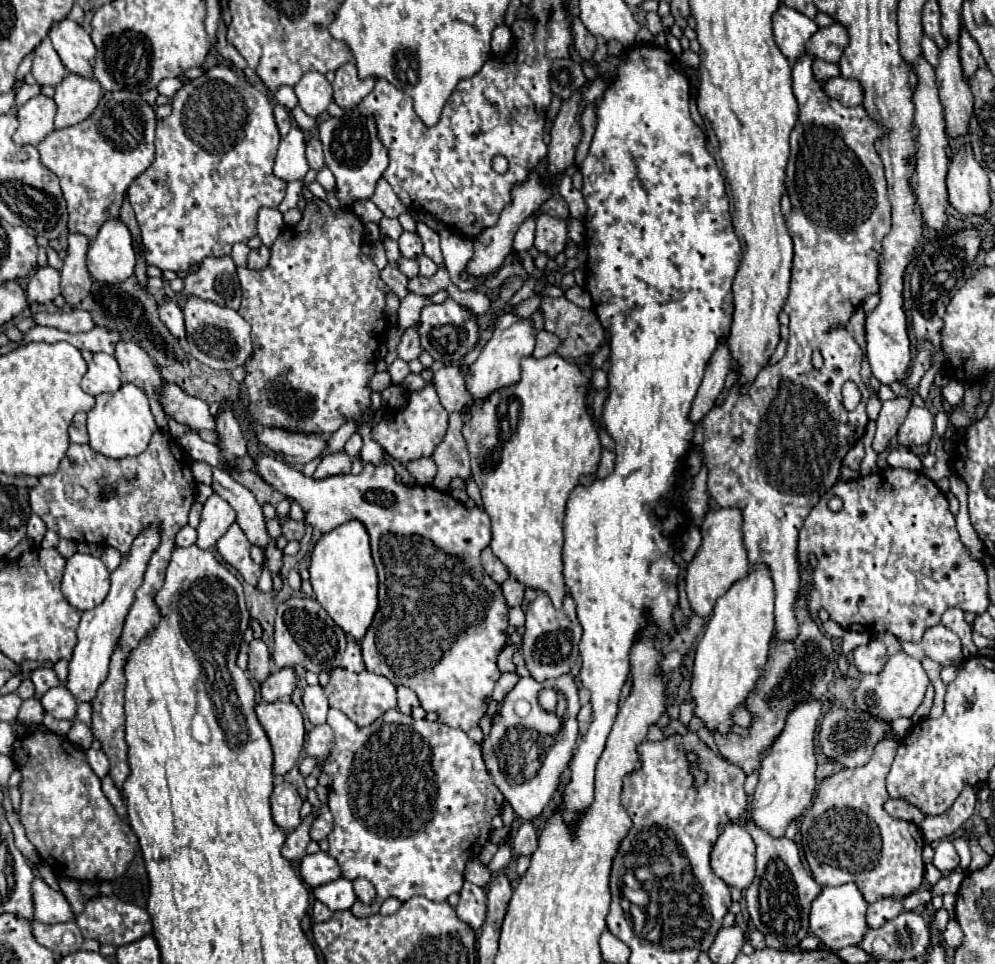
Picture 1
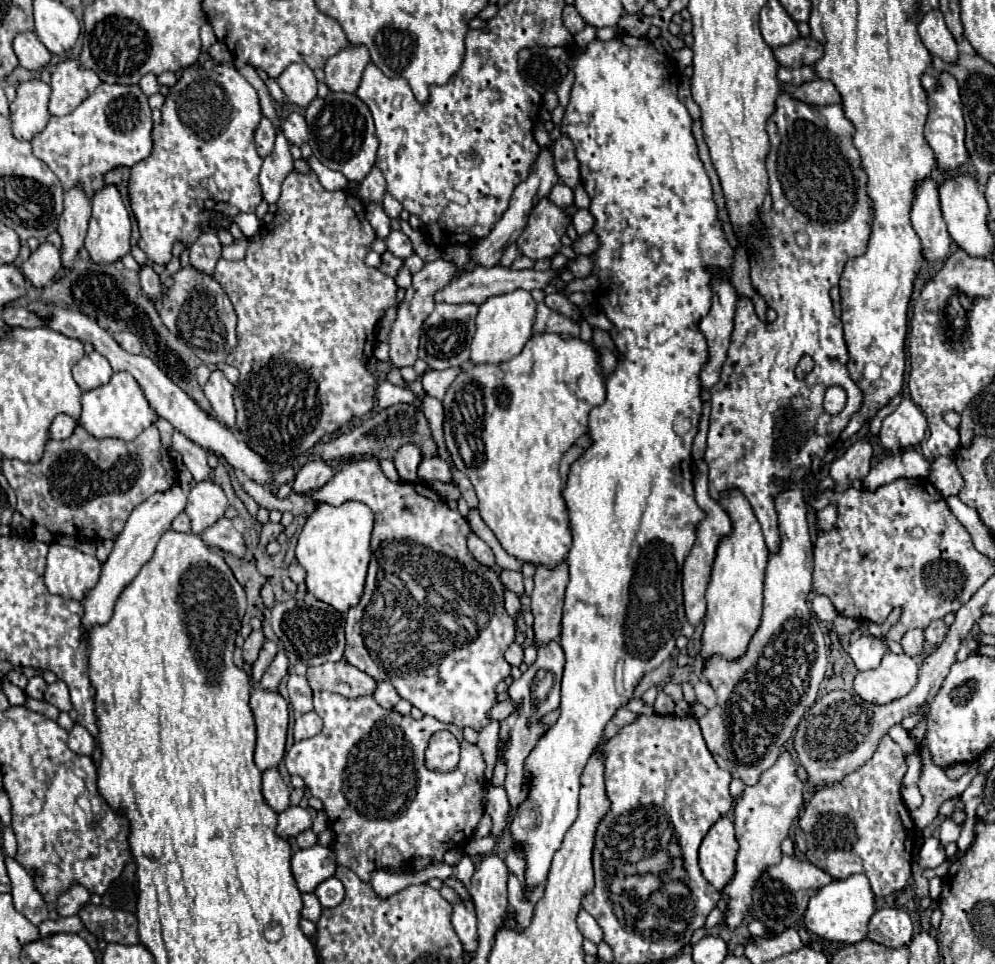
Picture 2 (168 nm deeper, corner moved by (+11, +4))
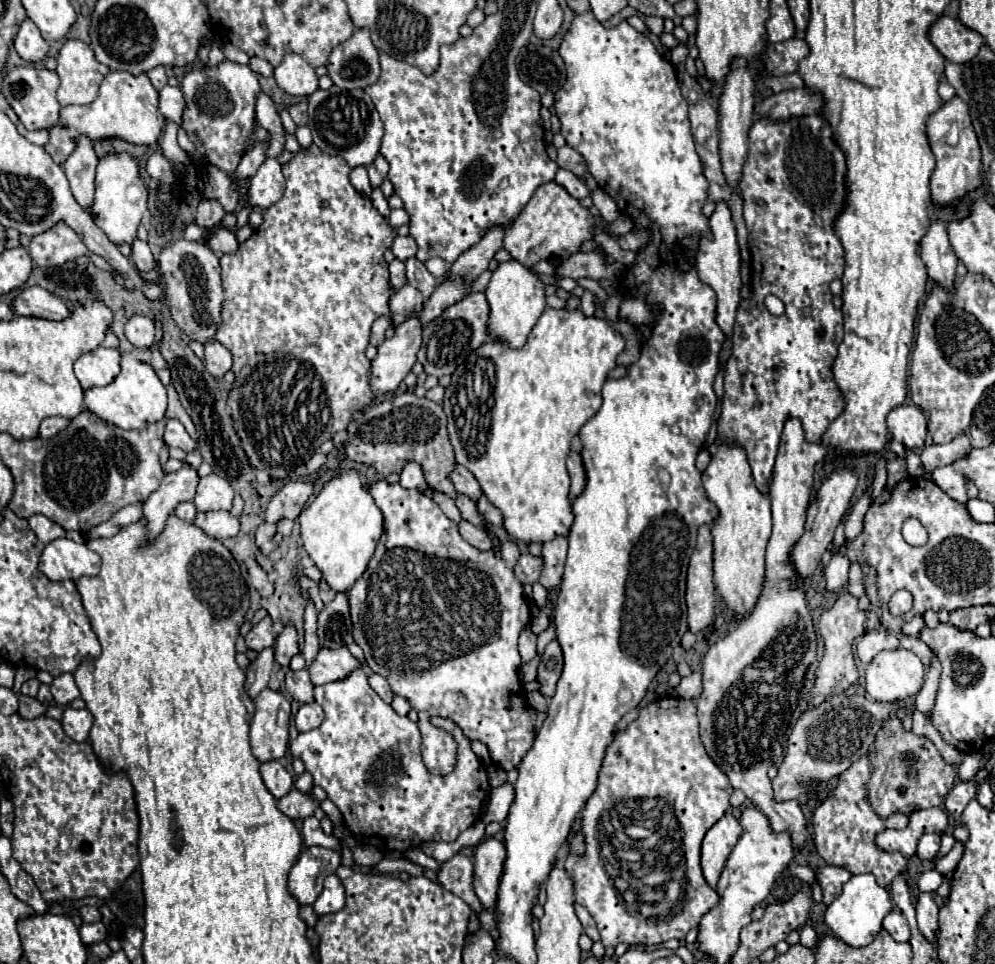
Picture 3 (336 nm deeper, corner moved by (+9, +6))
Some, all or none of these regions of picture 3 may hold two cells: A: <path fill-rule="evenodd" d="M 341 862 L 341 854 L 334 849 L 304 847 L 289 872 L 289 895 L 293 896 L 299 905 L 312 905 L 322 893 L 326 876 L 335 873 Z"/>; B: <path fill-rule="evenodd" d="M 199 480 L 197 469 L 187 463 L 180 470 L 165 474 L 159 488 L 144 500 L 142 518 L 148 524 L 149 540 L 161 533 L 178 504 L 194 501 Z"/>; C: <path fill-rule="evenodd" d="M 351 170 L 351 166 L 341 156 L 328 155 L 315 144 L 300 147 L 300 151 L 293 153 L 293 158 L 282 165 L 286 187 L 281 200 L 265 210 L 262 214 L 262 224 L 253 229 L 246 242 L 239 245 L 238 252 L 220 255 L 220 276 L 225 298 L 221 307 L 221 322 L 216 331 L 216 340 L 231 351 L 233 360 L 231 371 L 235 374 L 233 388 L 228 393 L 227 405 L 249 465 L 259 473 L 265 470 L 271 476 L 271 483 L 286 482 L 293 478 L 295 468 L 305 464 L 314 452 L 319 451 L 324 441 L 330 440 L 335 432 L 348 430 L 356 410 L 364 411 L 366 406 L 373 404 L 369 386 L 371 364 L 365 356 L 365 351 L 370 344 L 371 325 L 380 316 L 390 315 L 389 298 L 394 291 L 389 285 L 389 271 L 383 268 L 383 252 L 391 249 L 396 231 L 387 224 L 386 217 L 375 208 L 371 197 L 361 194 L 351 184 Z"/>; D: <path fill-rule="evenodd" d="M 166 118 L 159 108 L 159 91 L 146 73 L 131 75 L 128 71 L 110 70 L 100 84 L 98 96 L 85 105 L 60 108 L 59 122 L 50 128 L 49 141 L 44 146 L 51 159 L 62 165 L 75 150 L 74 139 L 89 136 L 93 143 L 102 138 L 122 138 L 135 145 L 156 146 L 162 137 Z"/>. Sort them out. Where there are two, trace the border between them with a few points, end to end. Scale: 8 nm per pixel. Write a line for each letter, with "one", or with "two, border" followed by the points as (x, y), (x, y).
A: one
B: one
C: one
D: one

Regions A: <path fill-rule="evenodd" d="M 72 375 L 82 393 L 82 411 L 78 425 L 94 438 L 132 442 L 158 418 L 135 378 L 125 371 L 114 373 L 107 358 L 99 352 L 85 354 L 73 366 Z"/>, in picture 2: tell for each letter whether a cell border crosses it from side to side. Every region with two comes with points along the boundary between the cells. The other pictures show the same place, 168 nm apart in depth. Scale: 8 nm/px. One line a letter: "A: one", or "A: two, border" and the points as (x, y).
A: two, border (113, 372), (105, 383), (82, 393)

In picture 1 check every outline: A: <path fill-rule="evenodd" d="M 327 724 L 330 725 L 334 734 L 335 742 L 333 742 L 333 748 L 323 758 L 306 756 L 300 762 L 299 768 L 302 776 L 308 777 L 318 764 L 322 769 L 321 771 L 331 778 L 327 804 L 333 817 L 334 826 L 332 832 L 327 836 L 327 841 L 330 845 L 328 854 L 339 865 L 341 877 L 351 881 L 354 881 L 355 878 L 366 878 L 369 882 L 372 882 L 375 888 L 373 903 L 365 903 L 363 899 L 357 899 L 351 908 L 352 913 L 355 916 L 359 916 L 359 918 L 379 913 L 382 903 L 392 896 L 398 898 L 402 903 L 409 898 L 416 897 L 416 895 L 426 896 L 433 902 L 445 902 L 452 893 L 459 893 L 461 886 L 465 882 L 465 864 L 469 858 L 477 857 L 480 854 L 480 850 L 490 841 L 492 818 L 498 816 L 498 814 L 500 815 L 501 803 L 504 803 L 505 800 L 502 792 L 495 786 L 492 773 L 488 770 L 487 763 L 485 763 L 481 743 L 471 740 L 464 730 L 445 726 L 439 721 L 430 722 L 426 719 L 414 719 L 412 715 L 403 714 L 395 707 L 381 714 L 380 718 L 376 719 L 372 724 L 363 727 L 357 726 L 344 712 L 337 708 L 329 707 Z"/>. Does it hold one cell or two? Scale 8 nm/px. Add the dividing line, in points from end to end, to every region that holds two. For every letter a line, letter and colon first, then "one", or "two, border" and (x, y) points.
A: one

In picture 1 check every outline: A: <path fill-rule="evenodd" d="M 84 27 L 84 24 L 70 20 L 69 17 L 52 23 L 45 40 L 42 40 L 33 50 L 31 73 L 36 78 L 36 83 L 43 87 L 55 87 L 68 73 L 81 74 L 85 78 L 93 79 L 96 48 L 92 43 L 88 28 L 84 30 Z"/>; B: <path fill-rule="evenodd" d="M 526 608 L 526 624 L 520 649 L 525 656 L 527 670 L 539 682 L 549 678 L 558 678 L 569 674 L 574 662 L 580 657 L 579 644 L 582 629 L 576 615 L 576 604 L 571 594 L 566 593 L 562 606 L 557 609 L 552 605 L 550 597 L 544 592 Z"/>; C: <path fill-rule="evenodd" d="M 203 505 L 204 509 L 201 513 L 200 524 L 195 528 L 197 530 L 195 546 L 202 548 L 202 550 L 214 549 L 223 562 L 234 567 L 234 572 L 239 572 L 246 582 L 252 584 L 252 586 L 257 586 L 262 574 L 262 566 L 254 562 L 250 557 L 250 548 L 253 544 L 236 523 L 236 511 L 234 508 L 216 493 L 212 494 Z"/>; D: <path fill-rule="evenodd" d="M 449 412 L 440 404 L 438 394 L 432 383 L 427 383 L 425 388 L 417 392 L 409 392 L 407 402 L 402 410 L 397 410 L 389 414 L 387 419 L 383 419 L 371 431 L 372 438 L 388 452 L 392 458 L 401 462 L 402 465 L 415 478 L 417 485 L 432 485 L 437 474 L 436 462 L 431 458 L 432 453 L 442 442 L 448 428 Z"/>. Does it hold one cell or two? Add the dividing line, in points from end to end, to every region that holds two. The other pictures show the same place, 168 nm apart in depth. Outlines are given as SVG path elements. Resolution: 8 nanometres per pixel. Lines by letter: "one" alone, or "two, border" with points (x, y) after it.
A: two, border (48, 36), (53, 49), (69, 72)
B: one
C: two, border (235, 523), (217, 540), (214, 548)
D: two, border (430, 457), (420, 457), (402, 464)

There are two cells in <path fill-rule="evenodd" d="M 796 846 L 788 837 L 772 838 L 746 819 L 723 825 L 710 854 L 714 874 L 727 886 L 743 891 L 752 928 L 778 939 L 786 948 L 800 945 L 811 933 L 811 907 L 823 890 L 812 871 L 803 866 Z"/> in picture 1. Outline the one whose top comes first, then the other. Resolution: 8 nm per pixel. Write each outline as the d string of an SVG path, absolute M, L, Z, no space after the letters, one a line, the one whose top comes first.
M744 820L756 846L755 877L743 891L752 928L778 939L786 948L800 945L810 930L810 912L814 900L822 893L822 885L816 882L812 871L806 869L800 861L800 853L794 841L788 837L772 838L765 830Z
M742 822L722 826L710 854L710 866L727 886L745 891L755 877L756 846Z

